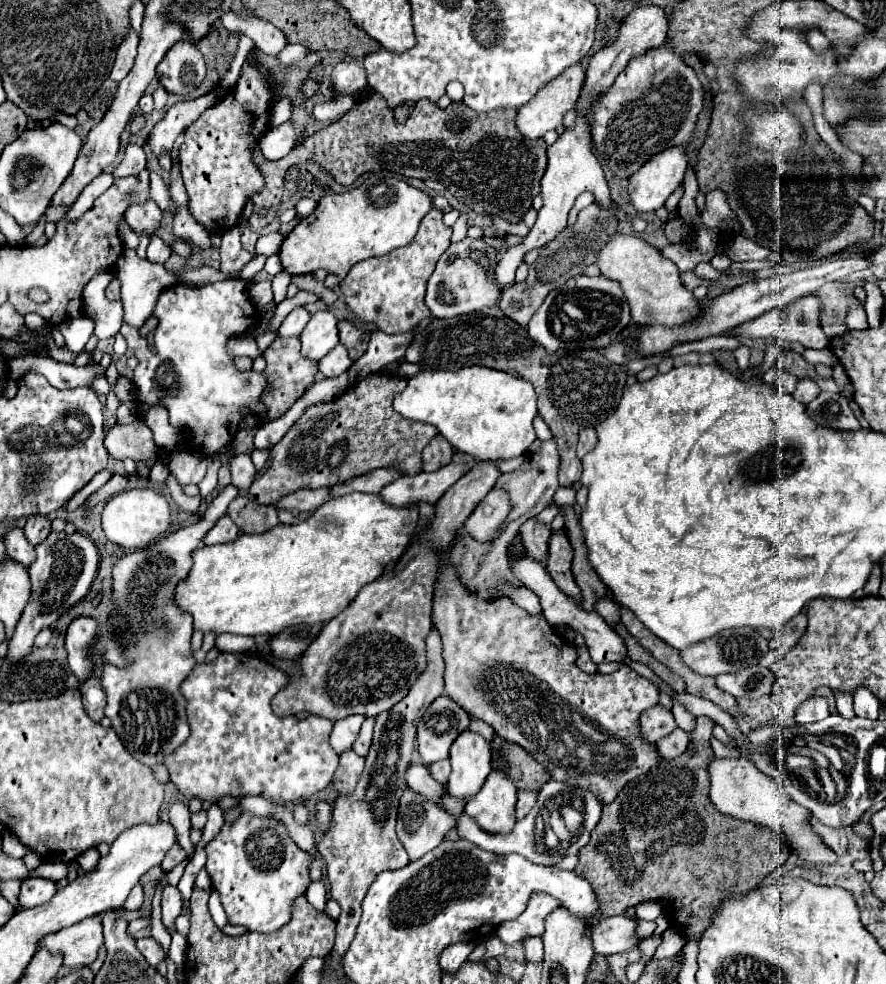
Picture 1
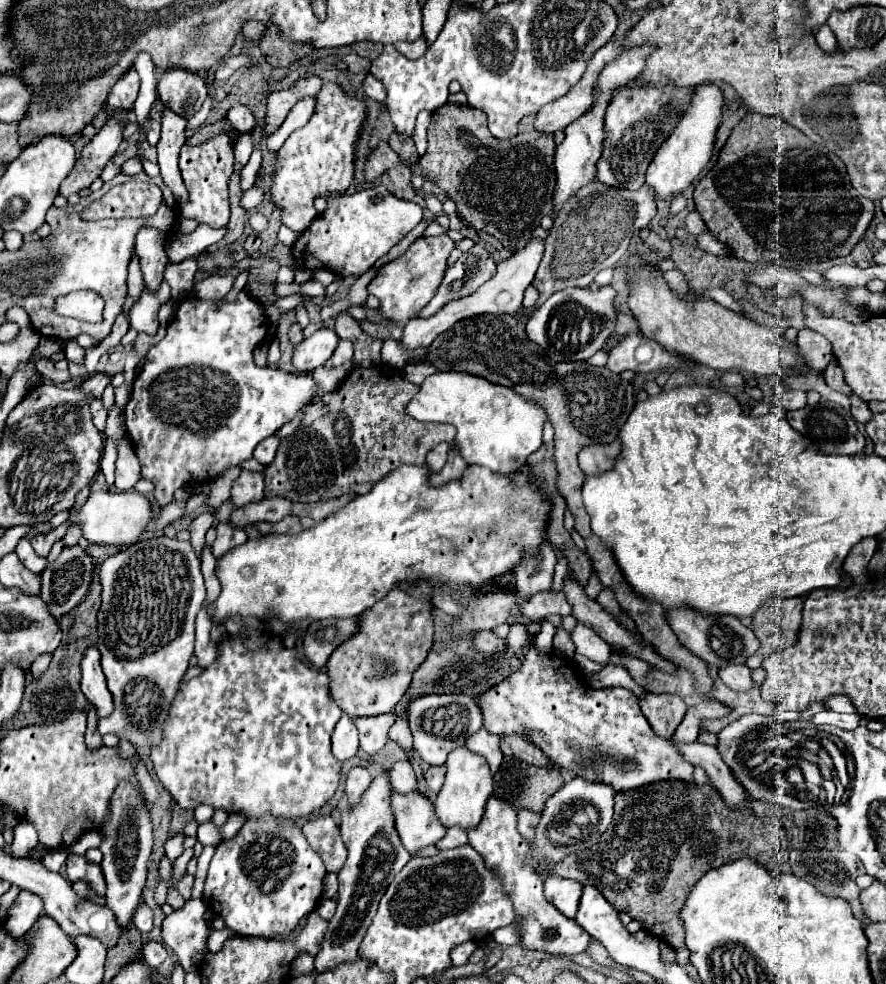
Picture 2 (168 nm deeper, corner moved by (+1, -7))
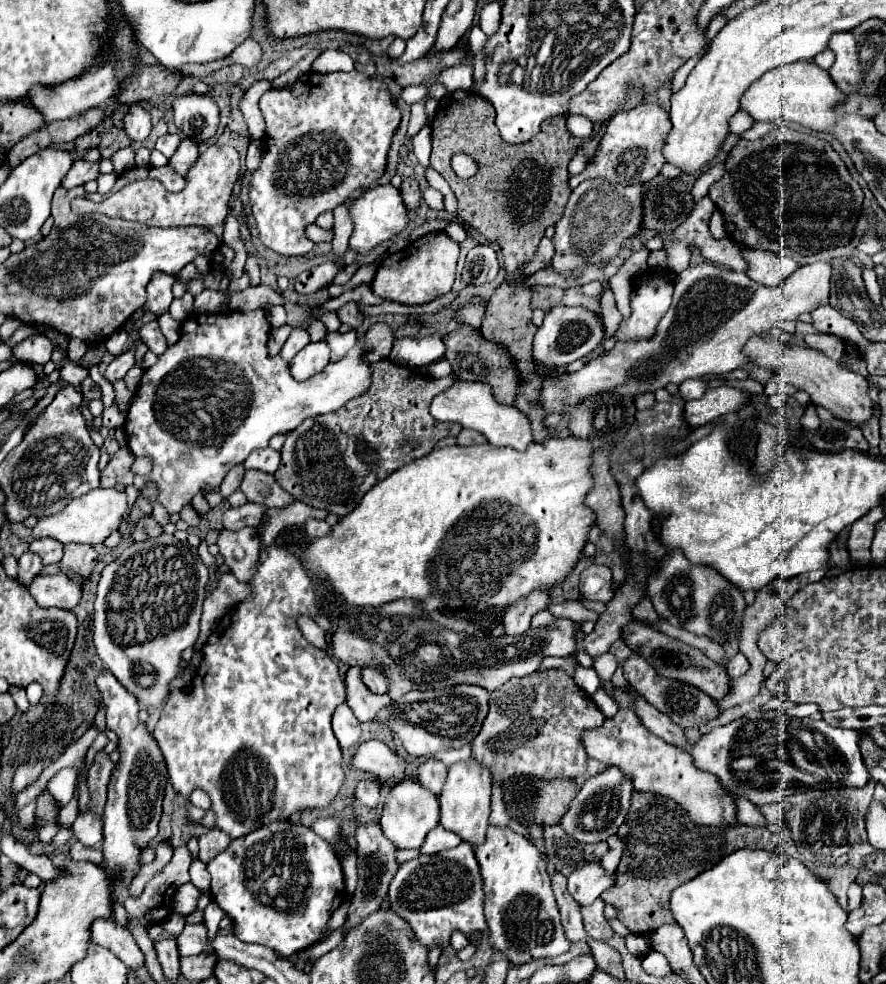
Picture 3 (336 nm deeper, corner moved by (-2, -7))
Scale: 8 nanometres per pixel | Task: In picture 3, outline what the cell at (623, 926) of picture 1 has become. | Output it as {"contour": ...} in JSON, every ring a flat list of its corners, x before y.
{"contour":[[490,826,486,842,474,848,484,884,484,914,490,930,490,946,506,954,512,966,536,958,554,958,570,948,562,934,560,912,552,892,546,862,538,848,510,828]]}

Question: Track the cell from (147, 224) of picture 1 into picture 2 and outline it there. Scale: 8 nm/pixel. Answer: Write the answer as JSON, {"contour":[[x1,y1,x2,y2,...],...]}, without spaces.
{"contour":[[153,226,139,228,135,238,135,254,139,256,141,262,143,280,151,290,157,290,159,282,163,280,163,268,167,264,167,254,163,246,165,238,163,234,159,234,157,228]]}

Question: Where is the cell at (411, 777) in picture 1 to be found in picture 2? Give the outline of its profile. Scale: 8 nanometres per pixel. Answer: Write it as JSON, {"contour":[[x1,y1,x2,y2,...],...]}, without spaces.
{"contour":[[407,760,393,764,391,784,393,784,393,790,399,794,409,794,409,792,417,790,417,778,415,778,415,772]]}

